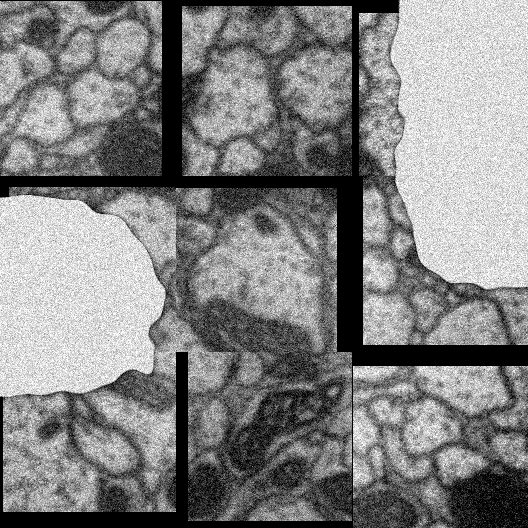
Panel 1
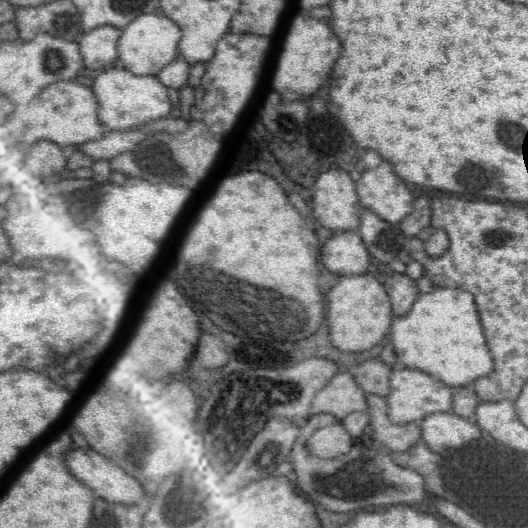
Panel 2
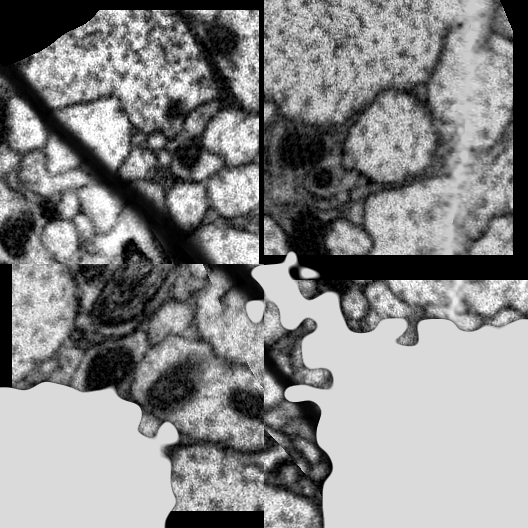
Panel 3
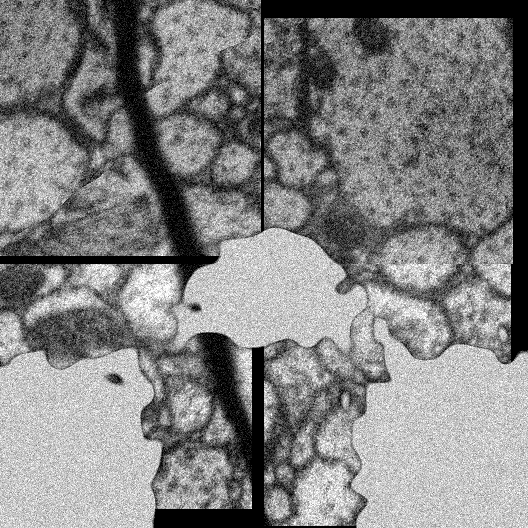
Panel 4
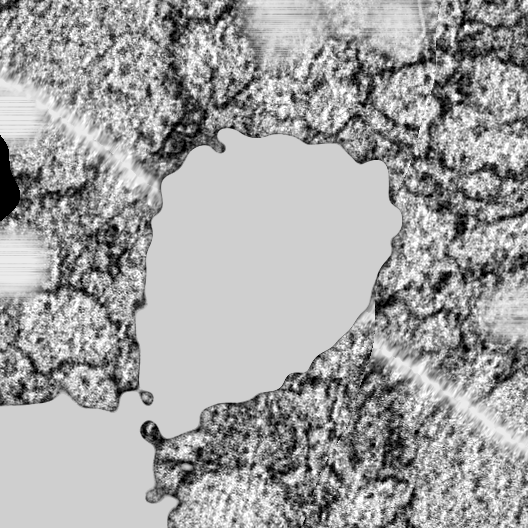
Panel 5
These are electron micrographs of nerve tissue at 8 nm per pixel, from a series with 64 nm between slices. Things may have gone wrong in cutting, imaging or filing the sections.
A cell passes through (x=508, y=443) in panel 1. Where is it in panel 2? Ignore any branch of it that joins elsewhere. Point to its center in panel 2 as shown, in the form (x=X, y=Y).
(x=499, y=419)

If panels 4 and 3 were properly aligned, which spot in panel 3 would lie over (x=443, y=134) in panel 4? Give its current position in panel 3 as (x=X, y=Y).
(x=344, y=7)

